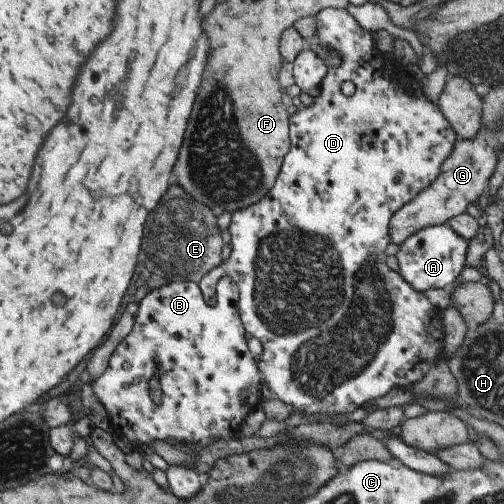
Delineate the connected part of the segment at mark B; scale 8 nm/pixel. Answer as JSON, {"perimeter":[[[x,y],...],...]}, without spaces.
{"perimeter":[[[221,277],[215,285],[216,306],[204,301],[193,281],[168,282],[150,290],[139,303],[130,334],[114,349],[104,374],[91,381],[94,396],[106,410],[112,433],[126,438],[137,451],[140,446],[153,448],[154,442],[199,442],[211,437],[235,438],[241,424],[260,404],[261,374],[257,361],[248,350],[245,328],[240,318],[238,286]]]}

